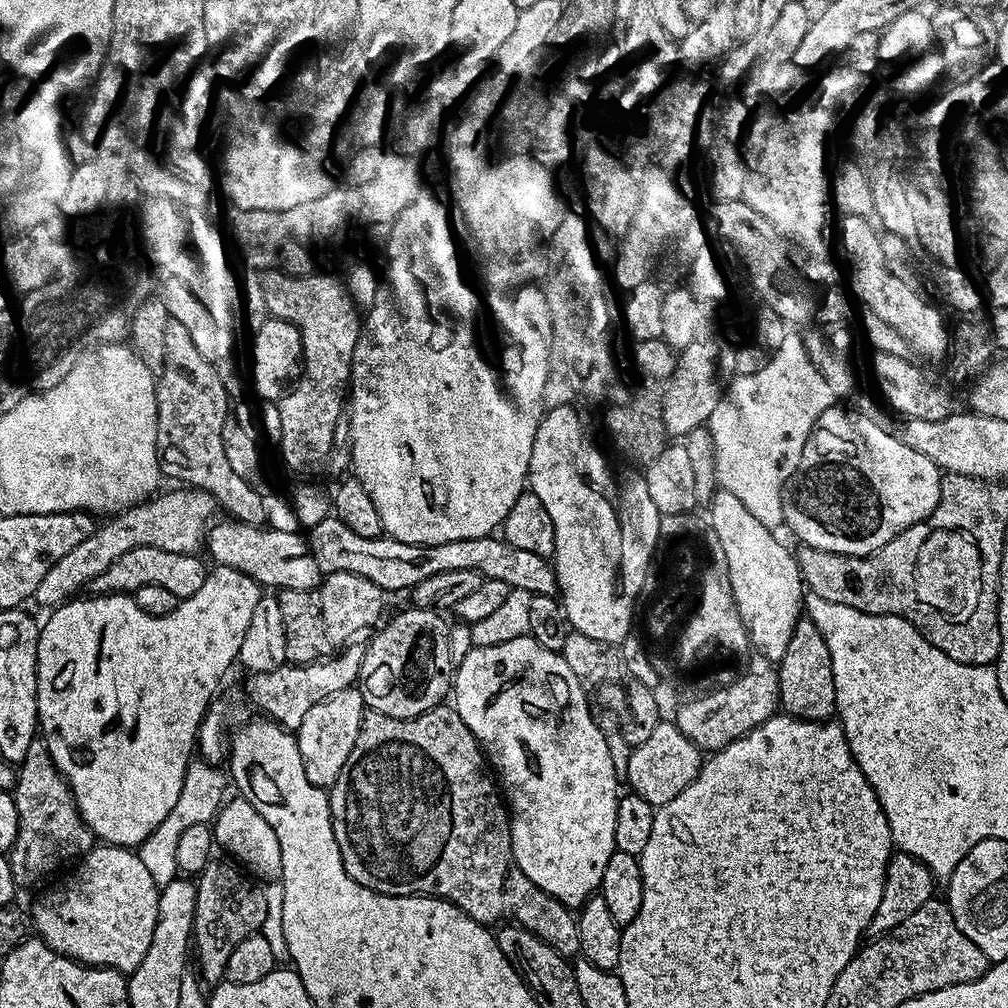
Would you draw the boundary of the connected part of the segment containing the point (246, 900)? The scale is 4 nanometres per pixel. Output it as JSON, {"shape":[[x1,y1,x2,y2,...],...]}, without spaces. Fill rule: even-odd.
{"shape":[[209,859,206,867,198,873,195,881,196,913,192,916,194,964,196,960,199,978,208,986,215,986,225,979,234,946,247,936,259,933,270,913,265,889,251,884,235,863,223,864,216,859]]}

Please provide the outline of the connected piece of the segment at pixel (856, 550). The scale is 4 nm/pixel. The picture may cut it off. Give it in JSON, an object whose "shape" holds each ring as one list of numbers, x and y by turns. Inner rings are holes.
{"shape":[[840,407,827,408,812,427,812,433,808,435,808,441,802,450,802,458,798,462,796,472,790,474,790,478,784,484,784,493,782,494,784,514,782,520,783,523,788,523,789,530,797,536,797,541,800,544,809,544,818,550,826,550,834,554,868,556,872,552,878,551,882,546,886,546,886,542,890,542,898,534,902,534,902,530,914,526,919,520,924,520,935,510,942,491,942,472,934,462,930,462,930,458,926,458,926,454,918,454,918,450,910,450,910,446,898,442,898,438,886,434,886,430,882,430,882,426,874,426,874,422,870,422,870,418,866,418,862,413,853,410,851,407,848,407,849,409]]}

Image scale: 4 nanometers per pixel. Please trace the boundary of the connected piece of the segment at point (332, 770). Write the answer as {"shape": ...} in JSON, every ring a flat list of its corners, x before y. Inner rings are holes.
{"shape":[[356,686,338,690,306,710,306,718,302,718,295,738,306,778,310,778,312,784,325,790,331,789,342,766,346,766,346,758,350,758,350,750,354,750,365,711,364,696]]}

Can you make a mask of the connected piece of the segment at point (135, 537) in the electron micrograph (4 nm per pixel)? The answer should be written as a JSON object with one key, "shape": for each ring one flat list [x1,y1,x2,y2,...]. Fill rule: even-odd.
{"shape":[[191,486,181,489,181,492,168,492,165,496,153,495,105,519,108,521,101,523,90,534,90,538,86,538,86,542,78,542,74,550,70,550,61,560,48,567,48,573,36,588,34,600,40,604,52,604,51,606,65,603,77,593,74,591,82,584,89,585,93,577,100,576,114,561,122,558,122,554,138,546,154,546,171,552,199,553,213,523,212,515,218,512,218,505,209,492]]}

